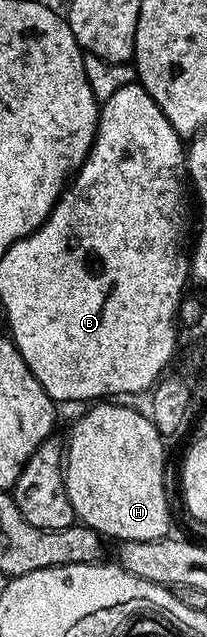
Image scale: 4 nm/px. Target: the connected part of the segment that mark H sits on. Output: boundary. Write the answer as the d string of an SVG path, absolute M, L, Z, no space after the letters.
M97 402L92 405L90 412L85 412L73 424L69 432L69 448L63 452L63 471L65 474L65 489L67 498L73 506L74 517L88 528L94 528L102 537L114 536L114 541L123 540L160 540L168 537L169 532L169 496L165 493L165 445L166 441L157 432L150 417L143 411L136 412L133 408L124 408L121 402Z

